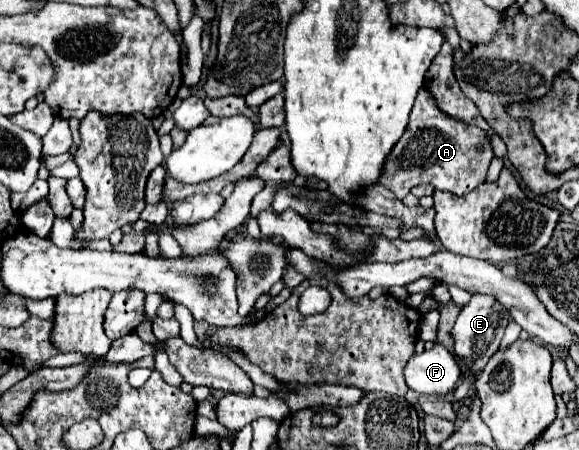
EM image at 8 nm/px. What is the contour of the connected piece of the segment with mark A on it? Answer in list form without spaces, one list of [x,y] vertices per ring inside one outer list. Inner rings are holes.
[[[420,88],[416,104],[410,114],[410,124],[398,144],[392,148],[380,184],[392,190],[400,200],[418,184],[432,184],[436,190],[452,192],[458,196],[468,194],[476,186],[484,184],[488,164],[492,160],[492,148],[486,140],[486,132],[448,118],[442,114],[426,88]],[[482,144],[482,150],[478,148]]]

